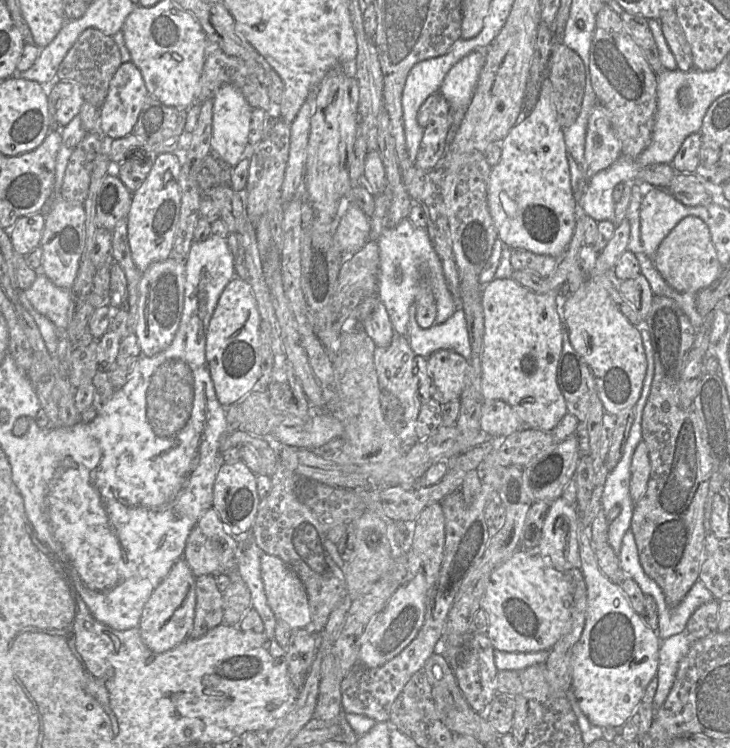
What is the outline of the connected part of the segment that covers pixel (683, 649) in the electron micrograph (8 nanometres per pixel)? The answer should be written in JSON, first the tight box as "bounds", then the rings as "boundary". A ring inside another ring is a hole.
{"bounds":[652,633,696,711],"boundary":[[[687,633],[672,635],[661,641],[659,645],[659,664],[656,673],[658,687],[652,702],[654,711],[660,708],[675,681],[679,662],[688,653],[692,642],[696,640],[687,636]]]}

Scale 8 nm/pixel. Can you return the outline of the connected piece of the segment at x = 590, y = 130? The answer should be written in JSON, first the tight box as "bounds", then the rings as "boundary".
{"bounds":[573,102,621,203],"boundary":[[[598,102],[588,118],[582,177],[578,180],[578,191],[573,192],[577,203],[587,189],[589,179],[609,168],[621,155],[621,145],[612,129],[608,112]]]}

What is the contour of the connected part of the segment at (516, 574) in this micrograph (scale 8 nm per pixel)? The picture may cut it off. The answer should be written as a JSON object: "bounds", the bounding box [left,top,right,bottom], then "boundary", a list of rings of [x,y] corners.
{"bounds":[480,547,574,652],"boundary":[[[538,547],[533,549],[518,549],[507,561],[497,567],[491,574],[486,586],[485,593],[481,599],[480,607],[488,614],[488,633],[487,636],[494,649],[506,652],[537,652],[550,650],[571,626],[573,613],[574,596],[573,589],[566,580],[564,574],[554,568],[548,557],[543,557]]]}

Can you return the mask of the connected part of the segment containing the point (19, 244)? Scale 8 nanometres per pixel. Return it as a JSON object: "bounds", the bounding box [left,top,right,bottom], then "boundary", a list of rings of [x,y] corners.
{"bounds":[9,212,45,256],"boundary":[[[41,212],[22,216],[10,229],[9,236],[17,255],[26,256],[40,245],[45,224],[45,216]]]}

